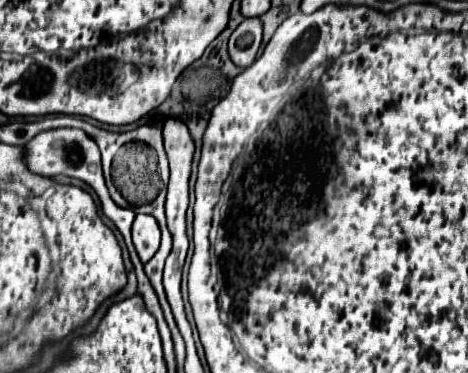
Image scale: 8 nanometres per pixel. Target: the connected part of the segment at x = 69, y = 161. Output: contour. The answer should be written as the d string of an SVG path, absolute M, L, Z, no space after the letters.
M56 128L56 130L46 130L46 132L40 132L38 136L34 136L22 150L22 160L26 164L26 168L32 172L32 174L40 174L40 176L46 176L46 178L52 178L52 176L58 176L58 174L64 174L64 176L70 176L70 178L78 178L82 182L86 182L100 198L100 204L102 204L102 212L116 224L116 228L120 230L120 234L124 236L124 242L128 246L128 252L130 252L130 258L132 258L132 264L134 264L134 270L136 270L136 276L138 276L138 292L142 294L144 302L146 302L146 308L158 316L158 328L160 328L160 334L164 340L170 340L170 330L168 330L168 324L162 316L162 308L158 304L158 298L156 298L156 292L150 284L150 280L146 278L144 274L144 266L132 246L132 240L130 240L130 226L132 226L132 220L134 220L134 210L128 210L128 208L120 208L112 202L110 194L108 194L108 188L104 184L104 176L102 176L102 166L100 166L100 150L96 146L96 142L92 142L92 138L88 138L88 134L84 134L82 130L76 130L76 128Z

